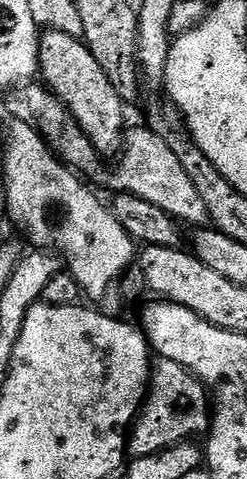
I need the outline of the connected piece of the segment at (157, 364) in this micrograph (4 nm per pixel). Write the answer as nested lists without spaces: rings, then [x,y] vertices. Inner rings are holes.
[[[154,359],[151,364],[151,391],[127,440],[130,457],[159,454],[176,444],[204,437],[211,427],[211,396],[204,384],[179,362]]]

